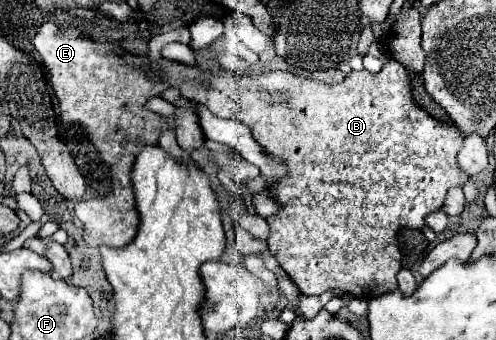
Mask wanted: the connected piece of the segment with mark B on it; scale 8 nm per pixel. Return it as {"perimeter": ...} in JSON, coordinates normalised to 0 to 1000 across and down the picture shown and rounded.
{"perimeter":[[[319,174],[319,185],[331,197],[331,215],[310,215],[306,203],[298,203],[302,221],[310,221],[323,238],[335,238],[339,256],[355,256],[367,285],[379,285],[383,297],[407,303],[435,344],[476,350],[476,356],[492,362],[496,374],[504,374],[504,385],[508,385],[512,409],[524,421],[524,432],[540,456],[552,456],[552,468],[565,468],[577,485],[577,521],[569,521],[569,532],[560,532],[560,544],[540,550],[544,574],[565,603],[565,615],[536,644],[540,662],[544,662],[540,721],[544,721],[544,744],[556,756],[565,785],[585,809],[585,821],[601,838],[601,850],[613,868],[649,868],[661,850],[685,850],[685,856],[698,856],[698,862],[706,862],[706,868],[714,868],[722,879],[754,879],[754,874],[766,874],[774,862],[794,856],[802,844],[798,838],[798,803],[808,791],[808,744],[802,729],[798,685],[810,668],[851,674],[855,638],[863,626],[871,626],[871,621],[891,615],[899,562],[907,550],[935,544],[944,532],[944,515],[931,509],[931,497],[923,497],[923,485],[919,485],[919,456],[931,438],[935,403],[923,391],[923,379],[915,368],[899,368],[899,362],[879,356],[871,338],[863,338],[851,315],[843,315],[835,303],[831,256],[827,256],[827,232],[819,221],[819,203],[802,179],[794,179],[794,174],[786,174],[774,191],[774,203],[766,215],[758,215],[758,221],[738,209],[738,203],[734,209],[710,209],[706,226],[698,226],[690,244],[673,244],[673,250],[657,250],[649,238],[629,238],[629,232],[609,232],[609,226],[589,221],[581,209],[544,209],[544,215],[532,215],[532,221],[472,226],[460,209],[448,215],[448,221],[431,221],[431,215],[411,209],[403,197],[379,197],[379,191],[347,185],[347,179],[335,179],[335,174]]]}

